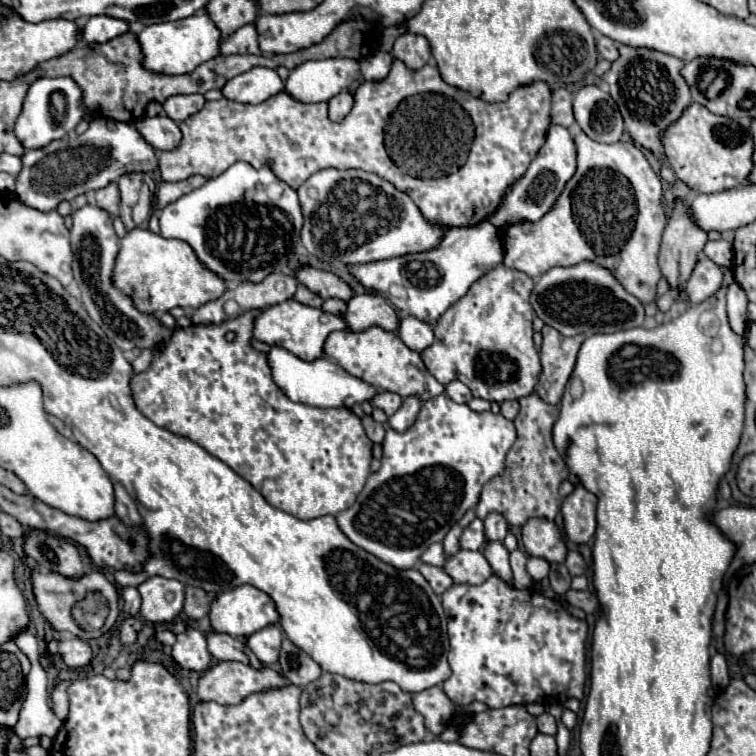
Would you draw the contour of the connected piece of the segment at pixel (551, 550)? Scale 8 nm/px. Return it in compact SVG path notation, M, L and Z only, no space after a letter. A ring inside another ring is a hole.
M529 519L521 529L525 551L533 557L545 557L549 563L563 563L567 547L553 521Z

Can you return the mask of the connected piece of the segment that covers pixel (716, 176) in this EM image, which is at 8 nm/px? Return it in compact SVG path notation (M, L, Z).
M695 101L677 121L661 131L661 143L669 167L695 193L719 193L743 185L753 169L751 139L747 139L747 131L737 121L715 115Z

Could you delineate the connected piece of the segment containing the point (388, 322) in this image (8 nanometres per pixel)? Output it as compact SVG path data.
M381 293L353 295L347 301L347 313L343 317L353 331L363 331L371 325L379 325L387 331L395 331L399 327L395 309Z

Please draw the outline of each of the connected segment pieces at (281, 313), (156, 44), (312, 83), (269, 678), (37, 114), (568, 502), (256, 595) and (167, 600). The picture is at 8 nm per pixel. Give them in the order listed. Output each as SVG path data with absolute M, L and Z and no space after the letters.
M287 299L279 305L263 307L261 313L253 319L253 339L263 341L267 345L287 347L287 351L295 351L301 359L319 359L323 357L323 343L331 331L347 327L343 317L325 313L323 309L307 307L295 299Z
M203 11L203 15L191 15L187 19L179 19L179 23L157 23L145 27L139 33L139 43L145 55L143 65L155 73L165 73L165 75L191 73L197 65L219 55L219 39L221 31L211 21L207 11Z
M323 59L305 61L295 67L287 81L285 91L303 103L329 101L339 91L347 89L359 75L359 61L355 59Z
M221 661L203 673L199 679L197 697L201 701L215 701L219 705L235 705L255 691L285 687L285 683L287 681L283 675L269 667L255 671L239 661Z
M41 77L33 81L27 91L25 109L21 111L15 123L15 137L27 151L41 149L55 139L63 139L85 117L87 117L87 107L83 105L81 87L71 77L53 77L53 79Z
M577 485L575 491L563 499L561 515L569 541L587 543L595 535L595 503L595 495L583 491L581 485Z
M241 585L241 587L235 587L233 591L221 593L213 601L209 619L211 619L211 625L217 633L227 633L231 637L249 637L267 625L279 623L279 613L277 613L273 599L267 593L263 593L251 585Z
M151 577L137 589L143 599L141 617L149 623L173 621L183 611L185 585L177 579Z

